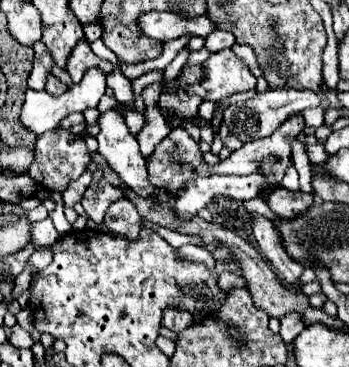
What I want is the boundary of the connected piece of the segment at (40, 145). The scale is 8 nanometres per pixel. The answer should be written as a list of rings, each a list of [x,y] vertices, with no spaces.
[[[57,128],[57,130],[49,130],[49,132],[45,132],[45,134],[41,134],[37,138],[35,160],[29,166],[27,174],[39,186],[43,186],[47,190],[59,190],[59,192],[63,192],[69,186],[69,182],[77,180],[83,174],[83,170],[87,168],[89,162],[91,162],[91,154],[89,154],[87,146],[85,146],[85,140],[81,136],[75,136],[69,130]]]

